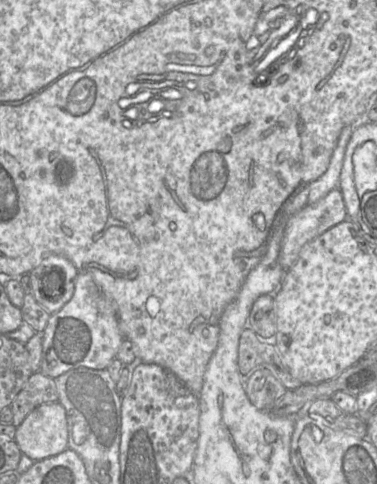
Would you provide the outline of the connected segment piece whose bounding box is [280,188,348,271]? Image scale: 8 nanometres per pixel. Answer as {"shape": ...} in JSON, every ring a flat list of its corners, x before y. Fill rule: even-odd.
{"shape":[[339,188,331,190,318,202,306,206,287,221,280,249,280,262,288,271,309,241,348,218,343,195]]}

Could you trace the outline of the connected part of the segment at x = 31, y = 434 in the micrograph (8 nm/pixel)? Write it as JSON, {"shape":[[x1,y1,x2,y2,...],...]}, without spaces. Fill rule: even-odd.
{"shape":[[58,401,38,406,16,428,14,440,22,454,27,455,35,462,62,453,68,448,68,426,65,408]]}

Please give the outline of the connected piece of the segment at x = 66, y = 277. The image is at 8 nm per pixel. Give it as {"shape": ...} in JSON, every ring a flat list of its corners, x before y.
{"shape":[[50,255,29,272,32,295,50,315,58,312,73,296,76,266,63,255]]}

